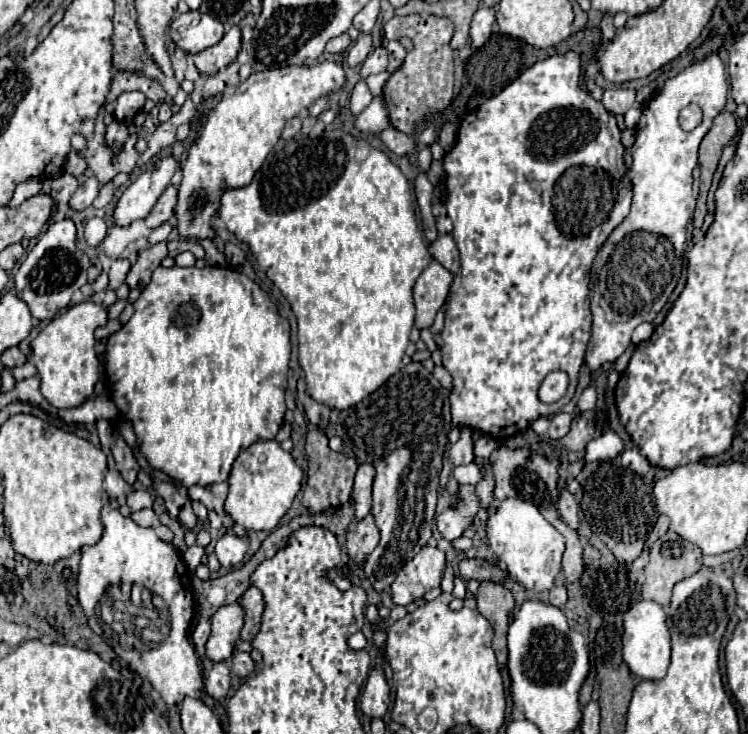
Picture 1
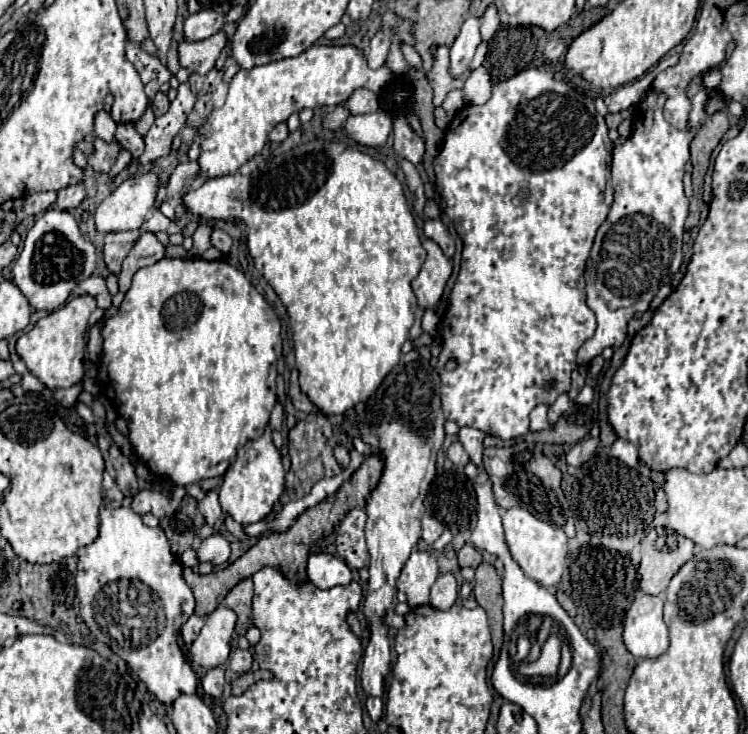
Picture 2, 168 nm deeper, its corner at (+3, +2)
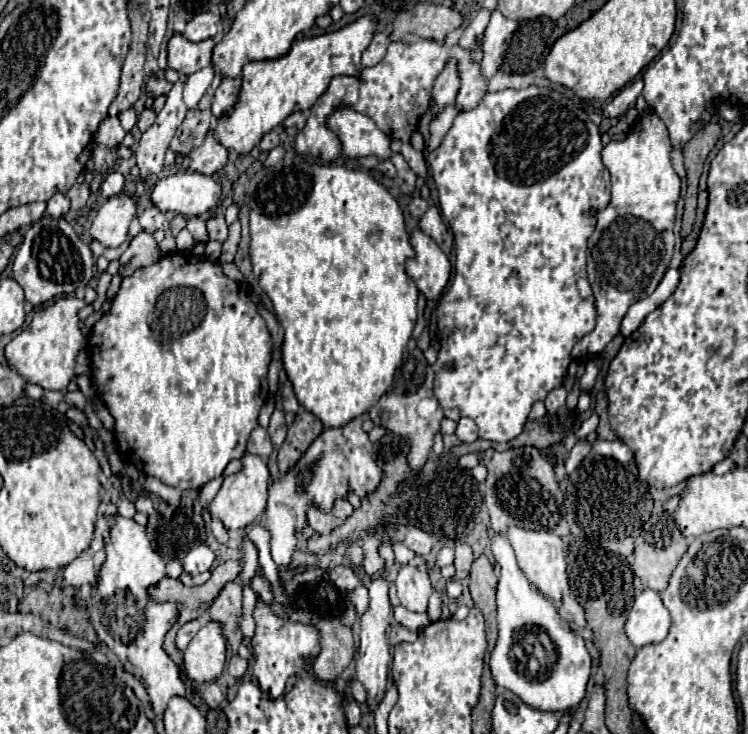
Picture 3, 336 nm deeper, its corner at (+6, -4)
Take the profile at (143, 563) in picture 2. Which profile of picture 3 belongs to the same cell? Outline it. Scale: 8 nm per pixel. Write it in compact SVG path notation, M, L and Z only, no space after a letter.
M114 514L114 520L116 522L110 528L104 544L106 560L98 570L96 582L92 586L92 596L88 600L88 616L98 640L104 642L116 656L120 656L120 660L128 658L128 662L138 668L152 702L152 710L156 716L162 716L172 696L186 694L186 686L180 678L180 668L162 650L166 632L178 620L180 604L156 602L148 592L162 578L166 578L166 562L160 554L154 552L146 536L146 528L120 514Z

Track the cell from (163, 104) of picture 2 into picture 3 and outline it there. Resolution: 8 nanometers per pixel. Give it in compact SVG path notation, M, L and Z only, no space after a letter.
M150 106L150 108L146 108L146 110L140 114L140 118L138 118L138 128L140 128L140 132L144 132L146 128L150 128L150 126L154 124L154 120L156 120L156 112L154 112L154 108Z

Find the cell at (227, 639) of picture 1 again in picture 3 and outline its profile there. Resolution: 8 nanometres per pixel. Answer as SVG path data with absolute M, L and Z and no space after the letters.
M210 620L184 650L184 670L190 680L204 684L216 680L222 674L224 662L226 638L222 634L222 624Z

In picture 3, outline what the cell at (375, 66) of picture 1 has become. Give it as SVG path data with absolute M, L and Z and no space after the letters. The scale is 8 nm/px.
M378 32L378 34L374 34L374 38L372 38L368 50L362 54L362 66L366 66L366 68L376 66L376 64L384 58L388 44L390 44L390 38L388 38L386 32Z

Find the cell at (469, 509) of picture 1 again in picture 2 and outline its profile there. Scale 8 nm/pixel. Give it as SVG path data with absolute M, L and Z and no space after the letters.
M425 516L421 520L421 538L427 542L427 544L433 544L443 532L443 524L437 522L433 516Z

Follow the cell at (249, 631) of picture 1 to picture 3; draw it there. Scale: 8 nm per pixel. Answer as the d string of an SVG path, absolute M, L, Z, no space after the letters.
M228 582L224 590L216 596L212 608L210 608L210 618L222 622L224 626L224 636L228 638L232 650L240 646L242 634L238 632L238 620L242 616L242 584L240 582Z

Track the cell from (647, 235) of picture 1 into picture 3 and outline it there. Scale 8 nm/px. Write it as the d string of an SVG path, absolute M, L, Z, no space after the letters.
M646 112L630 130L624 140L612 140L602 150L604 166L612 178L612 200L610 204L596 214L598 224L588 240L588 282L594 292L596 306L596 328L586 334L572 350L574 360L588 360L598 356L608 342L620 334L620 322L626 316L628 308L644 296L650 296L660 284L672 254L674 254L674 218L676 218L676 202L680 200L680 178L672 168L670 160L672 142L668 140L668 130L664 122L656 116L656 112Z

